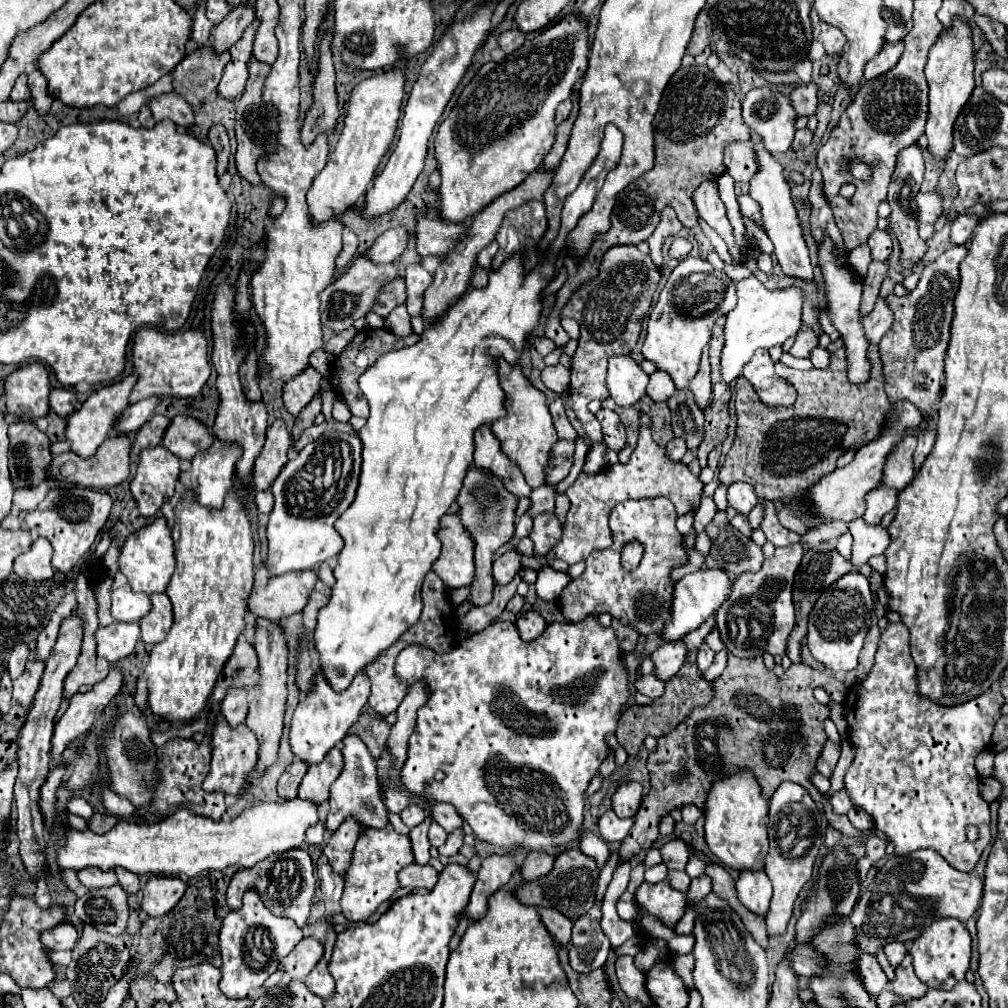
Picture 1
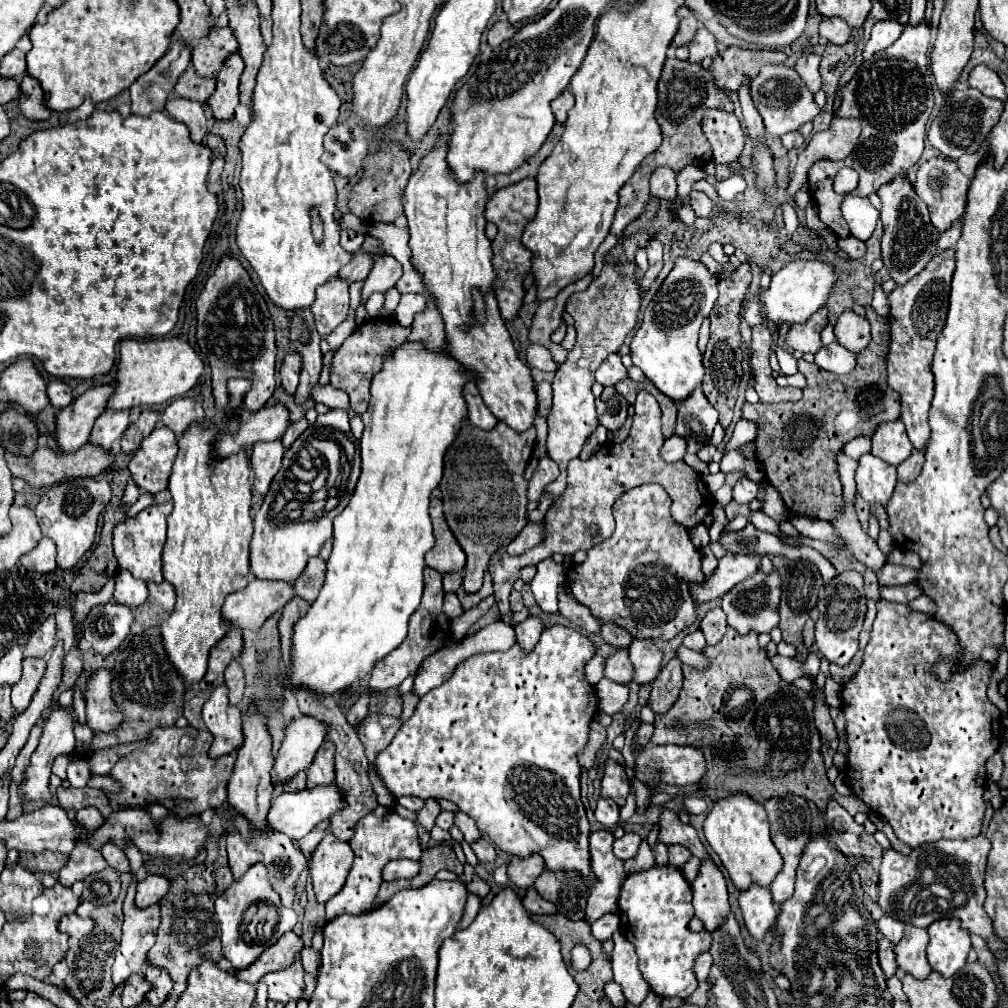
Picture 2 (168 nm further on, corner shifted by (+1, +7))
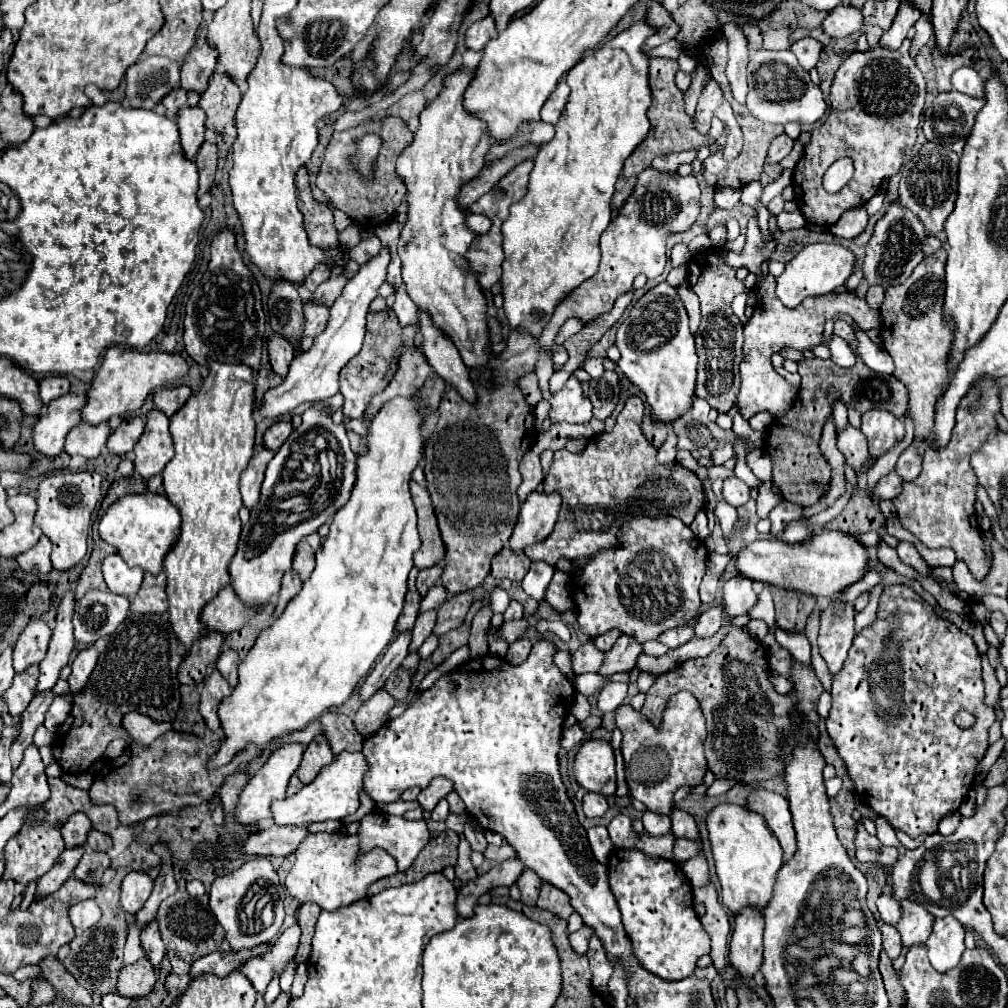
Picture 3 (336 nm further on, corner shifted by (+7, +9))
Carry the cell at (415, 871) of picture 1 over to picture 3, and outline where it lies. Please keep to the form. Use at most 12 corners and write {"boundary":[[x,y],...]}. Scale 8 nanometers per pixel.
{"boundary":[[308,834],[288,892],[322,910],[366,896],[398,872],[394,856],[360,856],[356,834]]}

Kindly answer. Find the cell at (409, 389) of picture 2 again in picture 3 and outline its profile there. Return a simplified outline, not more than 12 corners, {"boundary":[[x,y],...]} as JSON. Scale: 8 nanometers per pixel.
{"boundary":[[424,398],[372,416],[310,580],[218,708],[208,768],[344,704],[420,548]]}

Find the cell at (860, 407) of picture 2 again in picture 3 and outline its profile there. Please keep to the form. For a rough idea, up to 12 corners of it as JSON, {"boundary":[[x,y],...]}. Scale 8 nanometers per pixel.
{"boundary":[[804,358],[798,400],[762,450],[784,500],[808,508],[830,482],[818,442],[842,400],[900,418],[894,376]]}

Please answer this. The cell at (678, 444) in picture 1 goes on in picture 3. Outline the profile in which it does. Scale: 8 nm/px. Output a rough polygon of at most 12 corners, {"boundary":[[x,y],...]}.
{"boundary":[[670,432],[658,448],[658,462],[676,460],[676,436]]}

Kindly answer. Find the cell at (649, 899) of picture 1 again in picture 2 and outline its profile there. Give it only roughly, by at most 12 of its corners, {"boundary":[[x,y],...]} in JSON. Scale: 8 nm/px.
{"boundary":[[666,864],[628,874],[620,932],[662,998],[686,1000],[694,962],[692,890]]}

